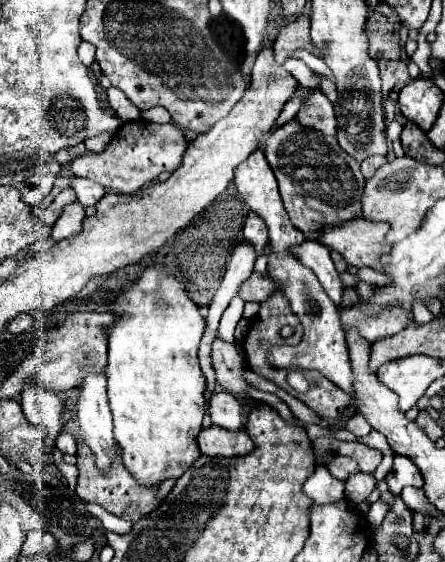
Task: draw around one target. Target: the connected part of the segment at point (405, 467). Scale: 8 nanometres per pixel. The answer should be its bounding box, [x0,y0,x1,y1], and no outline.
[385,455,423,495]

